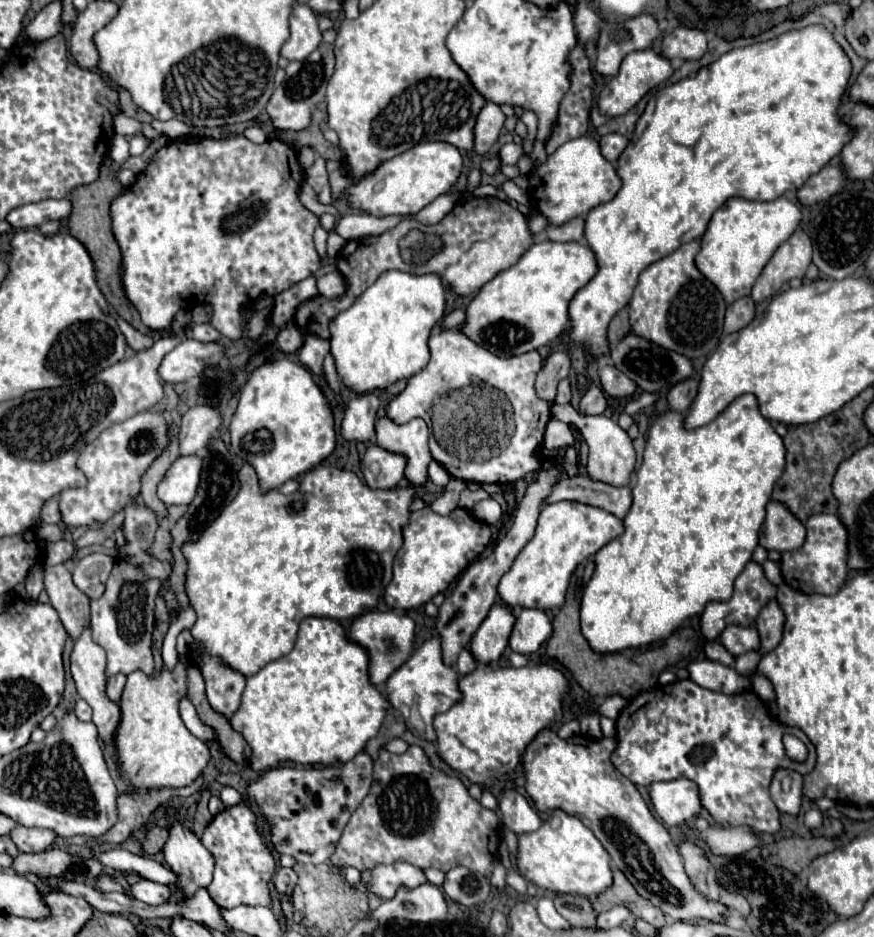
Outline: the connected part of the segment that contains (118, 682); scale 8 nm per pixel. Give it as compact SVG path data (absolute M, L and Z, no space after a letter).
M119 673L119 675L113 675L113 677L109 677L107 679L107 699L111 699L111 701L117 701L119 699L119 695L121 695L121 691L123 691L123 687L125 687L125 677Z

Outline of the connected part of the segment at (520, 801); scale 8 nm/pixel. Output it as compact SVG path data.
M505 791L503 799L499 801L499 811L501 811L503 827L513 831L515 835L531 833L531 831L539 829L539 825L541 825L537 811L517 791Z

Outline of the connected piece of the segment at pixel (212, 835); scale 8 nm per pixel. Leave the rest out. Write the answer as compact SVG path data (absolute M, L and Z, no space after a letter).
M247 803L225 807L221 813L217 813L207 825L201 843L215 857L215 879L209 885L209 895L221 909L233 909L241 903L271 905L269 881L275 875L277 861L257 829L257 815Z

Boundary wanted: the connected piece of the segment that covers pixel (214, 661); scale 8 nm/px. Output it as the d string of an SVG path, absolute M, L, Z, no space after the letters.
M203 657L201 673L207 685L207 699L211 707L229 721L231 715L235 715L235 711L239 709L245 677L225 667L217 657Z

